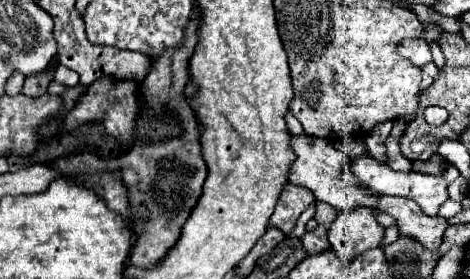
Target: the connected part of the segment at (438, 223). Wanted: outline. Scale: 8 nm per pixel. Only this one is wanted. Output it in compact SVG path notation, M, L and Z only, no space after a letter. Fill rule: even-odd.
M380 196L378 208L396 218L396 226L404 236L418 240L424 248L430 248L430 250L440 248L442 236L450 226L450 220L446 218L426 216L422 208L418 208L418 204L410 198Z

